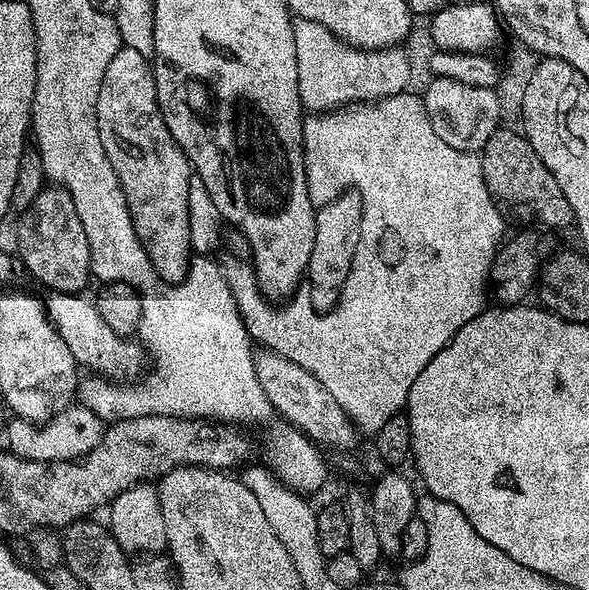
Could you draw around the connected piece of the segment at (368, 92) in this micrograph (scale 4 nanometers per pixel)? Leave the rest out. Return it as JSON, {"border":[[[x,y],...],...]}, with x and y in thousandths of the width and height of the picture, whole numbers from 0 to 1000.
{"border":[[[503,31],[496,39],[496,53],[499,54],[499,88],[506,95],[506,156],[511,181],[518,188],[557,186],[562,180],[598,173],[593,180],[581,181],[579,186],[557,186],[552,193],[530,193],[516,200],[516,290],[531,349],[542,353],[560,346],[574,332],[581,332],[589,322],[599,319],[615,332],[615,393],[608,407],[598,459],[594,468],[587,468],[584,486],[577,497],[577,510],[565,525],[555,529],[531,525],[530,512],[521,502],[497,503],[487,515],[477,517],[482,519],[477,525],[467,525],[462,520],[467,517],[441,495],[441,483],[435,480],[435,459],[426,442],[399,439],[397,434],[380,427],[374,431],[370,446],[382,468],[384,481],[389,483],[390,495],[396,497],[397,508],[402,512],[404,529],[409,532],[426,578],[447,583],[453,592],[486,603],[489,610],[499,610],[499,617],[520,624],[520,631],[526,631],[535,641],[547,644],[547,658],[553,658],[553,664],[560,664],[560,671],[567,671],[567,678],[574,678],[574,685],[584,693],[587,705],[596,708],[606,731],[618,734],[620,729],[625,739],[632,739],[649,725],[649,719],[655,719],[655,712],[662,712],[662,705],[681,700],[691,690],[696,658],[703,651],[703,644],[710,644],[716,624],[723,624],[723,617],[730,617],[730,610],[737,610],[737,603],[744,603],[744,597],[750,597],[750,590],[774,568],[778,556],[784,556],[784,549],[805,542],[805,536],[812,536],[825,524],[822,497],[830,497],[835,447],[842,442],[842,432],[859,403],[859,395],[856,397],[859,371],[849,354],[842,351],[842,342],[825,319],[813,266],[801,258],[764,251],[764,244],[757,244],[757,237],[750,237],[750,231],[744,231],[744,224],[737,224],[737,210],[723,190],[718,164],[711,158],[679,159],[691,149],[693,137],[699,132],[699,112],[693,107],[691,95],[684,92],[684,83],[620,85],[606,81],[564,58],[547,41],[518,31]]]}

